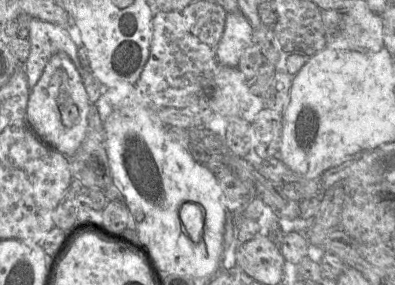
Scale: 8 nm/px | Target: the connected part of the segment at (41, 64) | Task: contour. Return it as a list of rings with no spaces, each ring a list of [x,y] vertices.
[[[32,18],[28,39],[31,46],[30,54],[21,64],[24,66],[30,89],[36,85],[49,59],[57,52],[65,53],[77,71],[78,68],[82,68],[78,57],[78,46],[72,41],[65,28]]]

